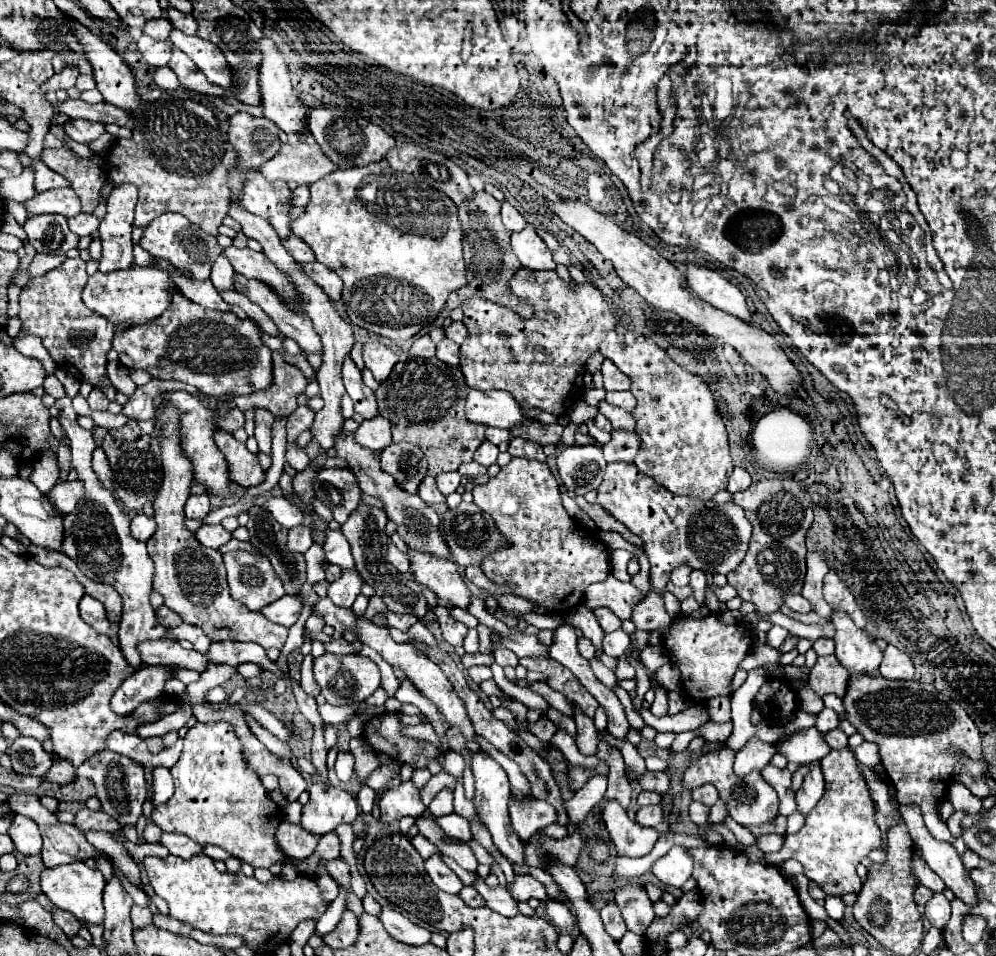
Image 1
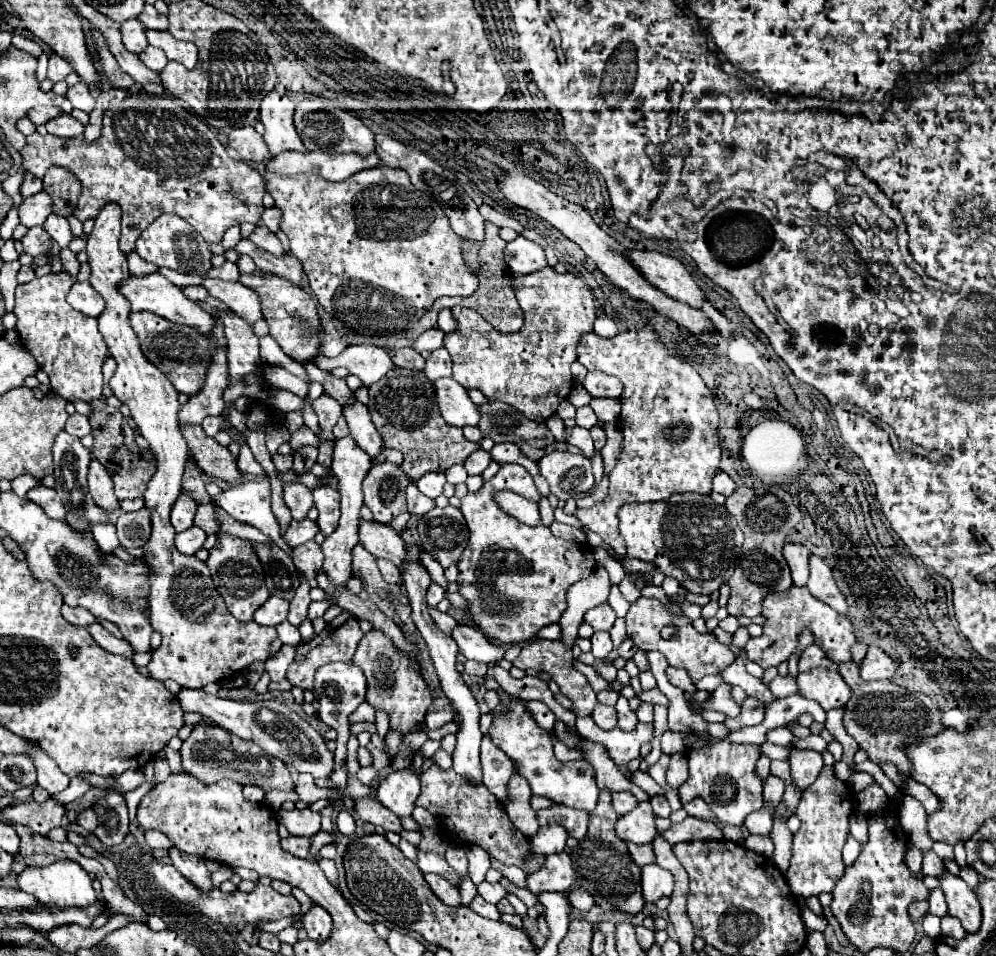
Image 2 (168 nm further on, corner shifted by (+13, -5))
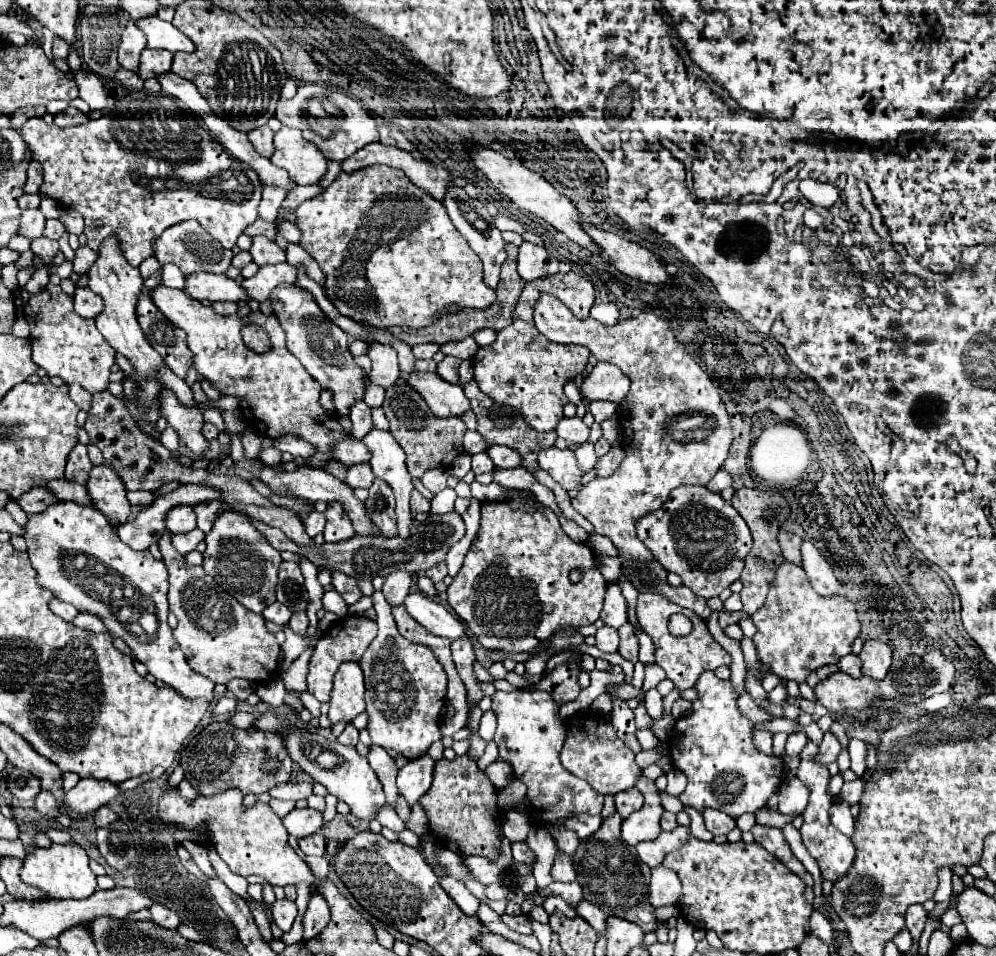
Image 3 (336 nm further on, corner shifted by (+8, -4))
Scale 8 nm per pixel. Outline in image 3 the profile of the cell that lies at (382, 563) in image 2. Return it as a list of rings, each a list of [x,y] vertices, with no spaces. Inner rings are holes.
[[[402,569],[392,571],[390,575],[384,577],[382,593],[386,595],[390,605],[400,605],[410,593],[410,585],[412,585],[412,575],[408,571],[402,571]]]

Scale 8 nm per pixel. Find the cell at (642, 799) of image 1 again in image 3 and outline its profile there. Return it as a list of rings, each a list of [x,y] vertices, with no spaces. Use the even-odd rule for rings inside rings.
[[[630,789],[630,791],[620,791],[616,795],[616,811],[620,813],[622,819],[626,819],[630,813],[638,811],[644,803],[644,797],[638,789]]]

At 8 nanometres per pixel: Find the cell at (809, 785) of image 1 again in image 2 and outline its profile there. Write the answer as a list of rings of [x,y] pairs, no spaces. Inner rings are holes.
[[[793,750],[789,764],[791,764],[791,778],[795,780],[795,786],[803,790],[821,772],[823,756],[821,752],[815,752],[815,750]]]

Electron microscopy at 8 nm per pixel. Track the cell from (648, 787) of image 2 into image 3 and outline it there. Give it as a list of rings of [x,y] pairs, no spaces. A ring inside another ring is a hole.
[[[658,791],[658,795],[660,795],[660,799],[662,799],[662,807],[664,807],[664,809],[668,809],[668,811],[672,811],[672,813],[682,811],[682,803],[678,801],[678,797],[674,797],[674,795],[666,793],[666,791]]]

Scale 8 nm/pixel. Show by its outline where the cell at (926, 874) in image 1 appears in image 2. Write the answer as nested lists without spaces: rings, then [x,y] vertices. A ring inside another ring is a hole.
[[[933,888],[931,896],[929,896],[929,904],[931,904],[931,914],[943,918],[947,916],[947,902],[945,902],[945,894],[941,888]]]

